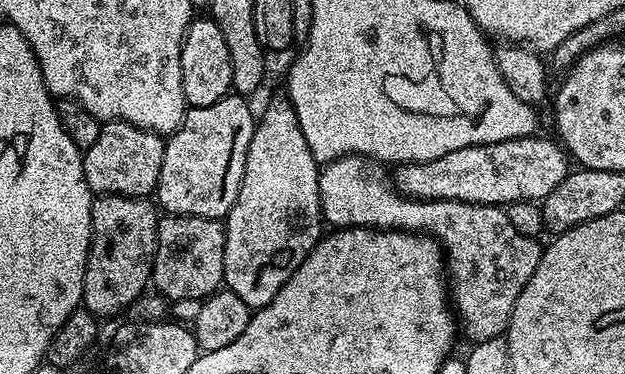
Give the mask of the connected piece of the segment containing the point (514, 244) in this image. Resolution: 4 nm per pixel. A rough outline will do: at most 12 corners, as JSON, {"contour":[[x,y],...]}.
{"contour":[[363,157],[320,171],[337,229],[446,247],[469,342],[504,337],[542,245],[499,205],[417,201]]}

